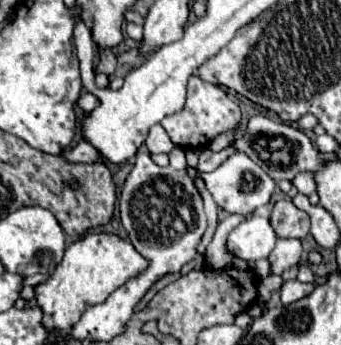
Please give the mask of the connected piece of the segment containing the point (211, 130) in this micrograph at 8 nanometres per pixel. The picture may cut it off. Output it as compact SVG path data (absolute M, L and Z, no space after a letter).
M193 75L187 85L185 109L175 115L165 117L161 121L161 125L173 143L177 143L181 147L205 147L213 137L221 135L225 131L233 131L233 127L237 129L239 121L241 121L239 105L235 101L231 101L221 87L207 83L207 81L199 79L197 75Z

